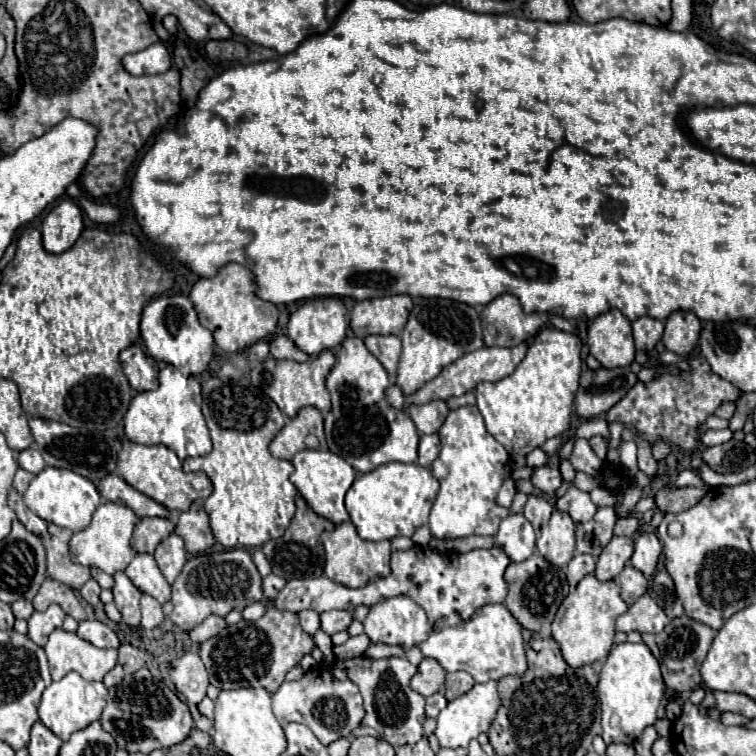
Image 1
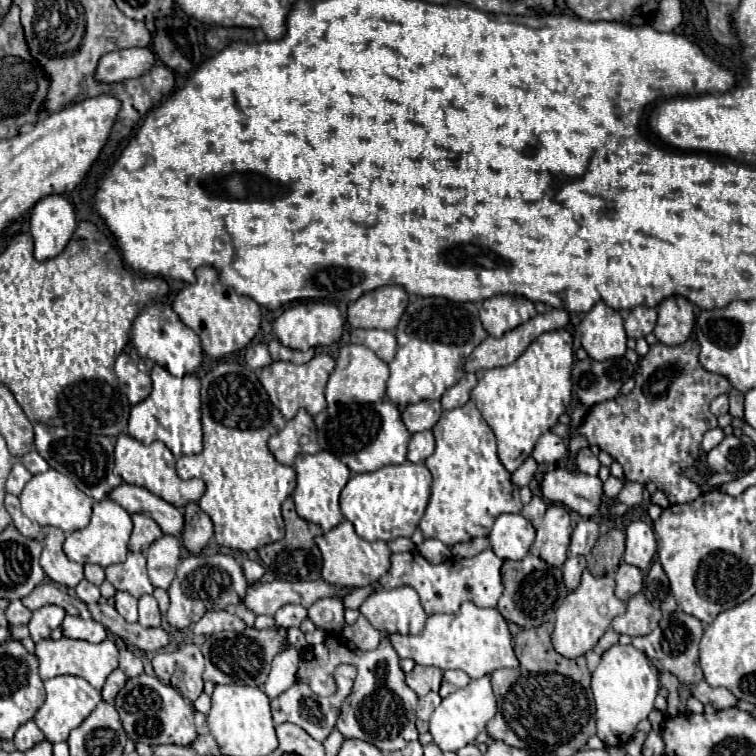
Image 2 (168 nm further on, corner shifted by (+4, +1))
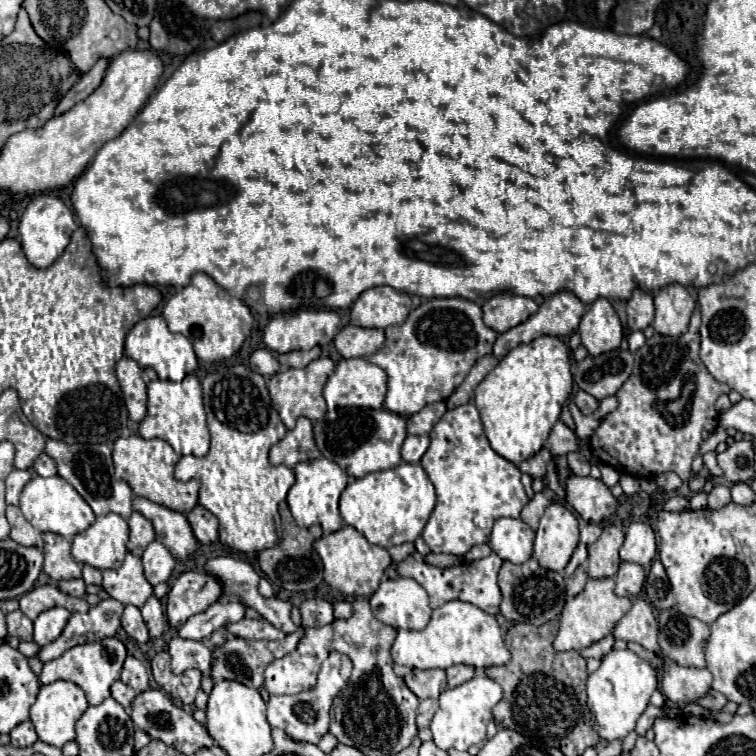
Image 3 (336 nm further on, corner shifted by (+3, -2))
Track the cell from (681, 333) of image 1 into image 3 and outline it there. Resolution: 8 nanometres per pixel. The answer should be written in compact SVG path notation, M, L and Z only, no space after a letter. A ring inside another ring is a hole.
M670 284L658 290L658 296L654 296L654 306L656 318L652 328L662 336L682 336L688 330L696 302L684 286Z

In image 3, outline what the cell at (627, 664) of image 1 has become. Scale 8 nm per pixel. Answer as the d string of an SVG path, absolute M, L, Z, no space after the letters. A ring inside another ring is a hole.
M612 650L602 658L602 664L596 672L588 676L588 708L596 720L594 730L606 742L626 738L634 728L646 706L650 704L650 696L658 686L658 672L642 658L638 658L632 650Z

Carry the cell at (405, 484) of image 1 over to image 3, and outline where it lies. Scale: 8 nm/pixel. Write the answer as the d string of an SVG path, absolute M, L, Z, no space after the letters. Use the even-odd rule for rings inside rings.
M408 462L350 480L339 500L339 511L344 522L354 526L370 544L378 544L382 548L414 542L422 534L434 506L436 492L430 478L420 464Z

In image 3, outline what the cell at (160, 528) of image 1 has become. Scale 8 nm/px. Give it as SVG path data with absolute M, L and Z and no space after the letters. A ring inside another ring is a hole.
M132 512L130 520L130 542L128 542L128 550L134 556L142 556L142 552L146 550L146 546L156 538L154 534L154 526L150 520L146 520L140 512Z

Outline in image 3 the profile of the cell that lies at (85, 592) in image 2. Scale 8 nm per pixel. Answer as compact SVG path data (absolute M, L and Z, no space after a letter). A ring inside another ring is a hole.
M68 580L68 582L60 582L60 590L74 596L74 598L84 598L86 596L86 584L84 580Z

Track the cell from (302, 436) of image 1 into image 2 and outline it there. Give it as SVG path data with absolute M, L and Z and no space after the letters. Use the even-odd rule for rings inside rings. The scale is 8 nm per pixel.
M299 409L287 425L269 439L269 449L281 465L293 465L299 454L315 454L319 451L317 428L313 417Z

